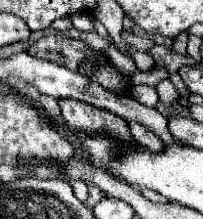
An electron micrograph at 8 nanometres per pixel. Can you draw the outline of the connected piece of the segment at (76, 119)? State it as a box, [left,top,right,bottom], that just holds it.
[59,99,135,143]

